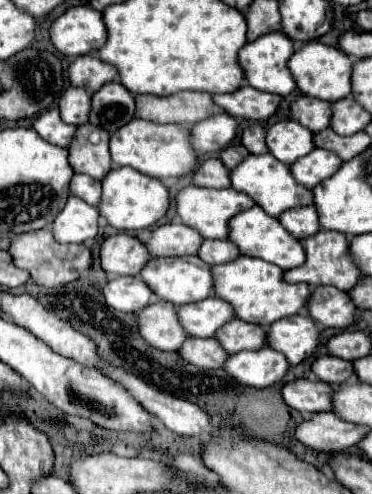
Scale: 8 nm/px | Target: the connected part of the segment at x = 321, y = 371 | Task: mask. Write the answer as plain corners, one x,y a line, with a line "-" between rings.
325,355
313,361
311,371
317,375
317,379
329,383
329,385
341,385
353,375
351,361
337,359
333,355

